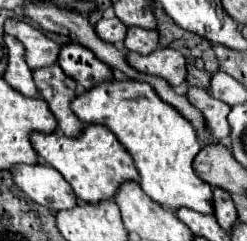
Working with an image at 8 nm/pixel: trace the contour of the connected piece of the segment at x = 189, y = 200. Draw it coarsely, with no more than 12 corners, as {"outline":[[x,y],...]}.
{"outline":[[106,80],[72,98],[134,158],[164,208],[212,214],[192,168],[194,126],[148,82]]}

